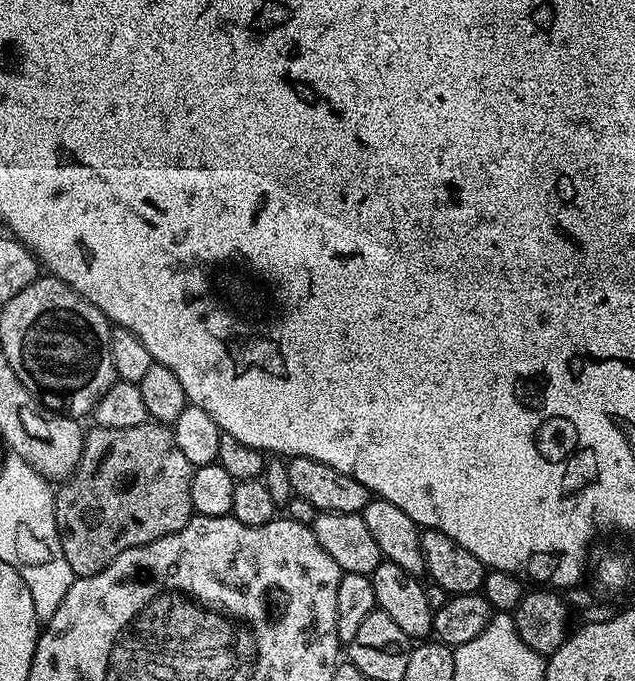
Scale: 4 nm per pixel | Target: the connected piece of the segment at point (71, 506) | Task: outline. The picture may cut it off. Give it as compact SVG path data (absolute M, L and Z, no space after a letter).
M149 422L126 430L89 427L84 434L78 466L54 492L58 538L62 542L62 554L66 554L66 562L70 562L73 577L98 574L106 570L118 554L166 538L191 522L194 515L190 502L193 467L186 462L182 450L178 450L178 442L174 442L169 425Z

